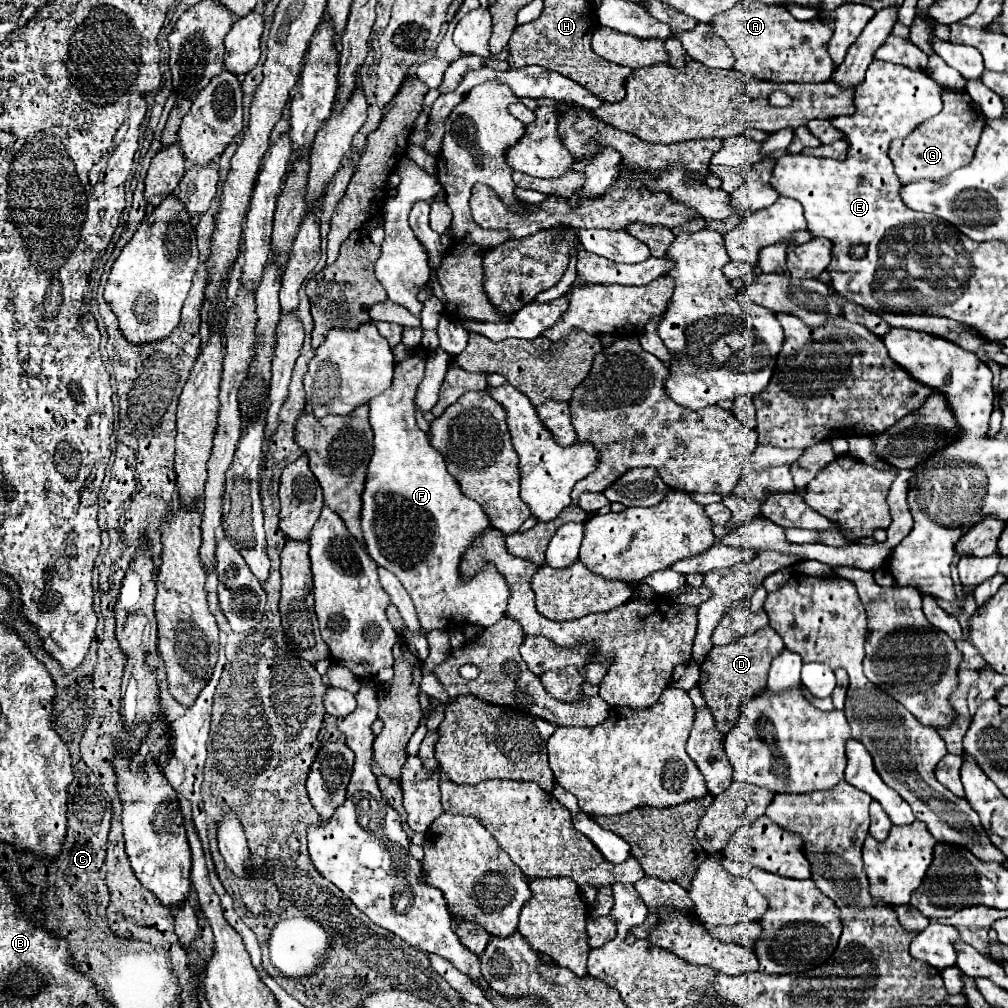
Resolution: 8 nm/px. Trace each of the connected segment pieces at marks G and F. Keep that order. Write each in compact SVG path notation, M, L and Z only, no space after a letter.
M942 88L942 104L944 108L938 116L918 124L916 130L906 138L890 142L888 156L894 164L894 172L900 184L908 184L918 178L940 180L950 172L970 164L984 126L982 110L972 102L970 94L962 88Z
M424 348L410 350L410 356L404 362L396 364L392 386L368 402L370 426L374 432L374 452L368 464L362 492L360 526L364 544L370 558L378 566L390 570L402 582L414 602L420 626L424 630L454 630L462 624L478 624L482 628L488 628L504 616L510 598L510 586L492 562L484 564L484 568L470 580L462 580L460 576L462 556L474 546L474 540L490 528L490 520L486 518L478 502L464 498L454 476L448 474L444 458L430 446L428 436L416 424L414 394L424 378L426 358L428 352Z

